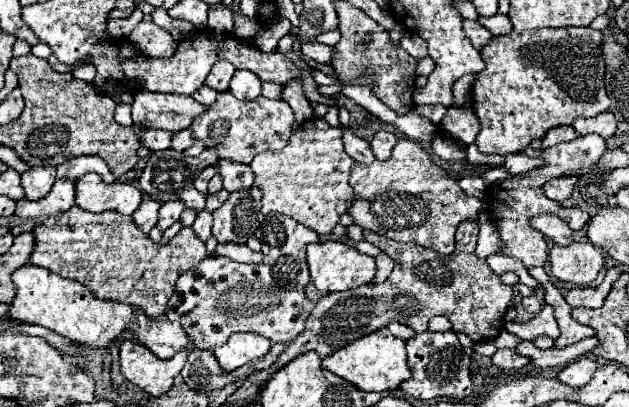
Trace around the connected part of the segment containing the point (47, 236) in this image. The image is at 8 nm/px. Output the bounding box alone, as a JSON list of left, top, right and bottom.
[30,206,208,318]

